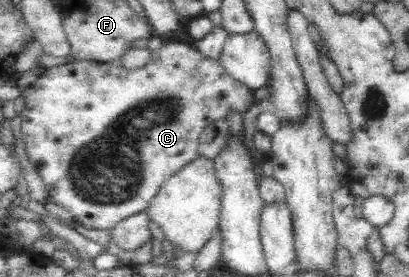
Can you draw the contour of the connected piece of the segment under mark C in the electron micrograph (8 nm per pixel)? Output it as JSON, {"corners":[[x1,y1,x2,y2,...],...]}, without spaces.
{"corners":[[171,40,161,41,162,48,151,53,150,60,142,68,126,68,120,61,68,61,67,63,43,68,42,74,24,91,25,109,20,113,20,137,24,139,25,151,30,164,48,185,49,200,57,206,65,208,72,219,84,229,108,230,114,229,122,219,134,213,145,210,151,200,160,192,161,186,184,164,194,160,199,155,199,139,201,132,214,120,226,119,230,114,237,112,244,114,254,102,254,92,244,84,234,81,222,68,219,59,210,58,202,54,191,41]]}

